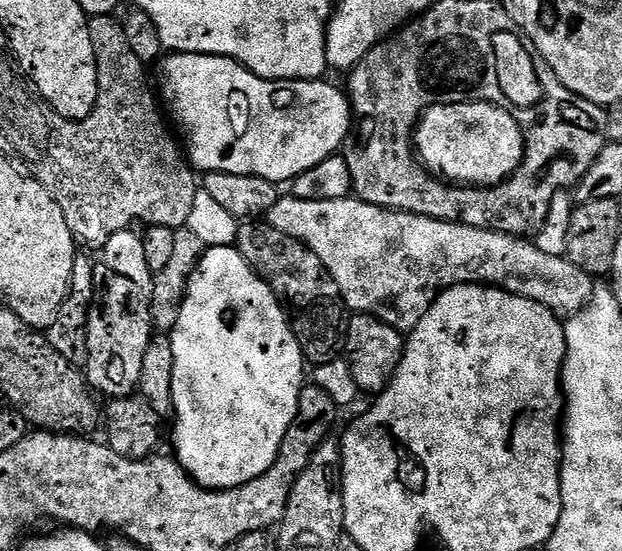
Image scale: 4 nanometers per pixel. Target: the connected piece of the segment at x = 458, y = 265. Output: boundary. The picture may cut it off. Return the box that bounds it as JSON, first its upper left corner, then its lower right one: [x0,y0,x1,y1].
[266,195,594,331]

